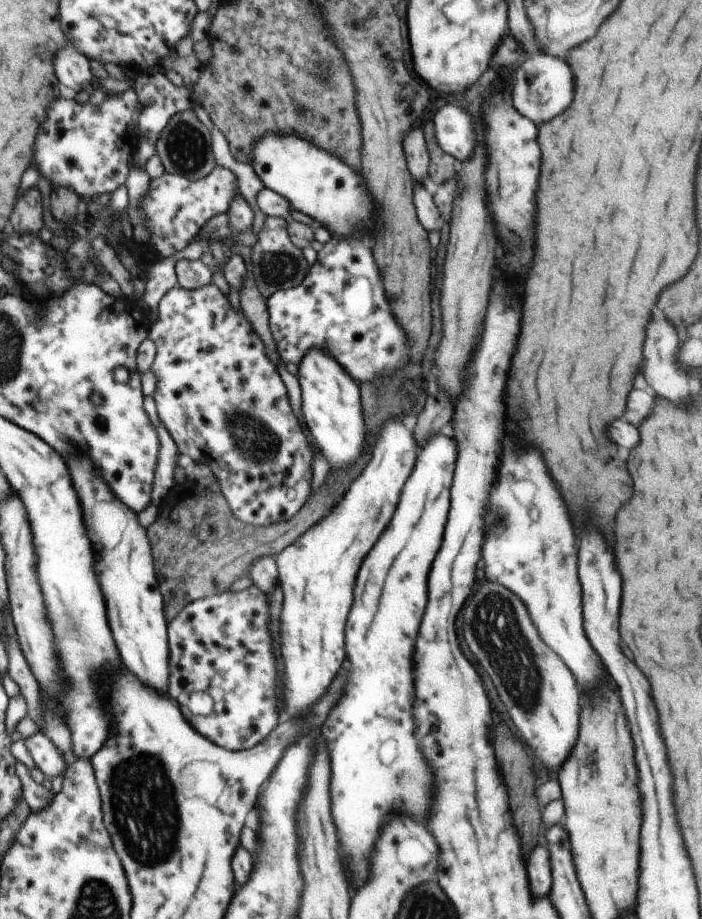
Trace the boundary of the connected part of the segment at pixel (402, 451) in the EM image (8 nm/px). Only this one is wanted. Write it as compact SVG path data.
M400 418L398 422L396 419L390 419L385 422L385 425L379 431L379 436L375 441L373 450L370 451L369 463L364 468L364 472L360 473L360 478L354 480L354 484L350 486L350 490L339 500L336 506L322 519L317 522L313 527L310 527L296 542L293 542L290 546L287 546L281 553L276 556L278 584L282 587L284 592L284 610L282 610L282 646L281 655L283 656L284 674L283 674L283 688L282 688L282 711L284 717L300 717L298 714L306 714L310 710L310 706L326 692L326 688L330 686L332 678L336 676L336 672L340 670L344 658L346 658L346 652L344 652L344 624L346 624L346 616L348 616L348 610L352 606L352 590L354 590L354 582L356 582L356 574L360 570L360 564L362 560L366 558L366 554L370 552L370 548L376 544L378 536L384 532L384 528L390 524L394 512L396 512L396 506L400 502L400 494L402 494L402 488L404 488L404 482L408 480L408 476L412 474L412 468L414 468L414 462L416 462L416 454L418 454L418 446L412 432L404 426L404 420Z

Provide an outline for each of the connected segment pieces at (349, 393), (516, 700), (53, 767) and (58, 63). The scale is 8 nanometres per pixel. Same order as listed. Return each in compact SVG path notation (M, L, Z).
M309 348L298 364L297 378L301 386L301 409L308 429L332 468L344 468L357 460L366 442L361 392L358 382L328 352Z
M484 578L474 588L464 612L464 638L492 678L510 720L537 758L550 770L560 768L578 738L582 700L572 672L552 648L546 648L526 606L508 588Z
M42 731L35 732L25 739L25 745L32 756L36 767L46 774L46 776L58 776L63 774L67 765L59 754L58 748L50 740L49 736Z
M68 44L58 56L54 58L54 68L58 80L72 90L72 94L86 90L91 93L92 72L90 71L90 60L86 58L74 45Z

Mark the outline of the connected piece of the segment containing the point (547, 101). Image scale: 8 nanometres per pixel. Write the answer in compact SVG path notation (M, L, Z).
M534 52L524 63L518 65L512 72L511 97L514 106L522 116L530 118L534 124L548 122L562 114L574 96L574 78L564 60L552 58L542 52Z

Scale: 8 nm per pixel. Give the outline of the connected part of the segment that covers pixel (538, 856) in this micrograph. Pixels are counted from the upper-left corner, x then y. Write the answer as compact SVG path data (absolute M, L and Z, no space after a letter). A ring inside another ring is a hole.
M540 842L528 858L528 876L530 876L530 888L534 896L546 896L550 892L550 886L552 886L550 854L544 842Z

